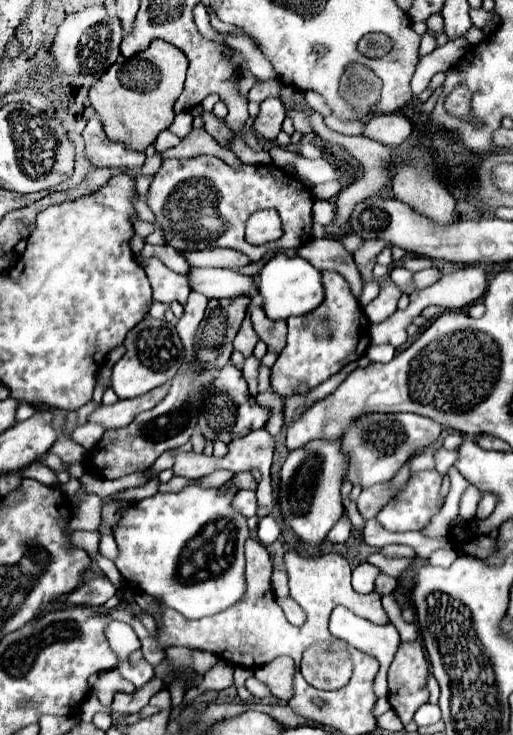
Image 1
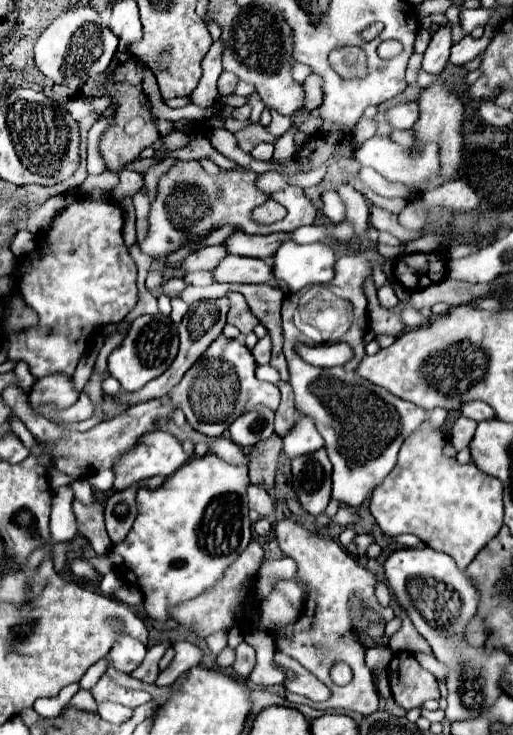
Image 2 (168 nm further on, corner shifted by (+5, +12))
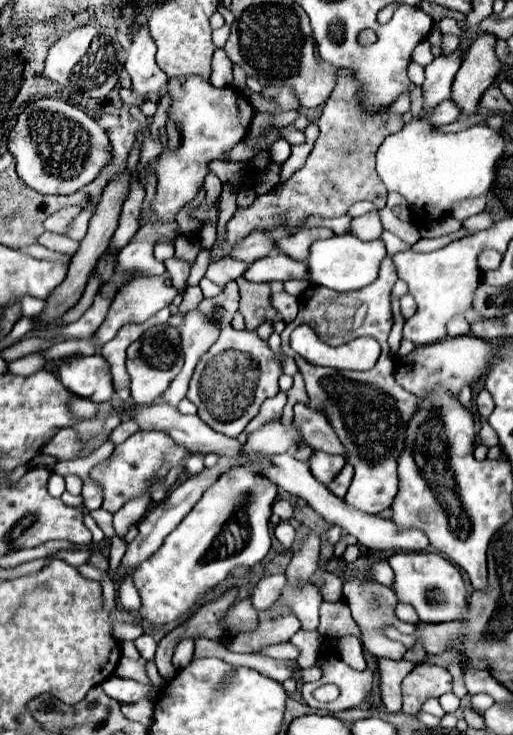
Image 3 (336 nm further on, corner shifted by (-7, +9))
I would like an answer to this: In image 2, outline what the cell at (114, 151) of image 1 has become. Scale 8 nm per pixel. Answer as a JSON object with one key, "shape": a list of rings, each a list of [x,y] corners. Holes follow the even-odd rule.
{"shape":[[[198,137],[191,141],[187,146],[172,151],[165,158],[173,157],[183,161],[200,160],[202,158],[210,158],[221,169],[233,169],[237,164],[223,156],[215,148],[212,147],[210,141],[206,137]]]}

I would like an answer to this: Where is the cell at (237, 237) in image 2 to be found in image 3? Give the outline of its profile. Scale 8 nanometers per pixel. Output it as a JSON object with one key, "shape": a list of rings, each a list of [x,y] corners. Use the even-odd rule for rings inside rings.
{"shape":[[[312,227],[312,229],[298,229],[296,233],[282,237],[276,241],[276,249],[296,261],[306,261],[308,259],[308,249],[314,241],[318,239],[328,239],[334,233],[324,227]]]}

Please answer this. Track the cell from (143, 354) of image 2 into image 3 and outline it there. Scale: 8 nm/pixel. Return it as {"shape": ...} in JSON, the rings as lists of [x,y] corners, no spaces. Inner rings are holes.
{"shape":[[[158,325],[148,329],[138,341],[128,347],[126,369],[130,375],[130,391],[136,405],[152,405],[166,389],[168,383],[180,373],[182,367],[182,345],[180,331],[172,325]]]}

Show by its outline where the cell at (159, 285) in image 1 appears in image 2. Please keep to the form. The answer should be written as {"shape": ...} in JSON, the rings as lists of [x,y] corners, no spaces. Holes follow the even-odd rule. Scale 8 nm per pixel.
{"shape":[[[224,244],[206,246],[206,248],[200,248],[200,250],[196,250],[194,254],[190,254],[190,256],[184,260],[182,266],[186,268],[186,272],[196,272],[196,270],[202,270],[202,268],[214,270],[226,254],[228,254],[228,252],[226,252]]]}

